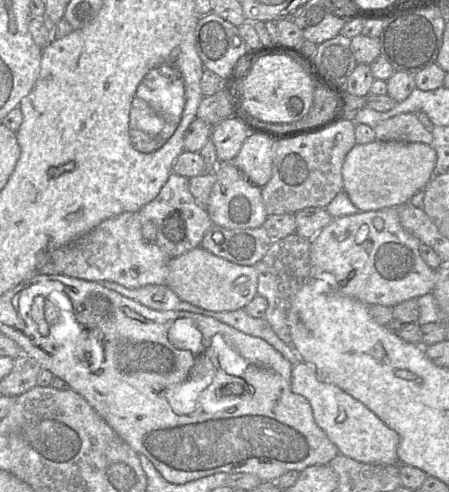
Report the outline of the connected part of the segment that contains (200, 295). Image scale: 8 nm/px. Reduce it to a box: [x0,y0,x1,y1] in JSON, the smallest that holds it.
[166,246,258,312]

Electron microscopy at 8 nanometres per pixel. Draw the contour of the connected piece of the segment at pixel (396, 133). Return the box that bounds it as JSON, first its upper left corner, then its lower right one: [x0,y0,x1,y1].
[373,113,433,144]

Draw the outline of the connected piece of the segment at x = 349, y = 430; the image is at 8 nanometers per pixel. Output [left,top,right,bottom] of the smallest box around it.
[292,361,400,465]

